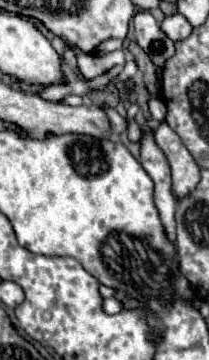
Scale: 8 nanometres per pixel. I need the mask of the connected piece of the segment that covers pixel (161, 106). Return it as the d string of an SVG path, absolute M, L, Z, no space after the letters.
M152 98L150 100L150 112L152 112L152 118L154 120L158 120L158 122L164 122L166 120L166 104L162 102L162 100L158 100L158 98Z

